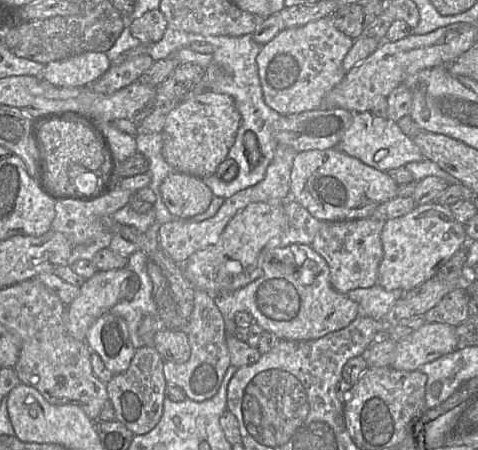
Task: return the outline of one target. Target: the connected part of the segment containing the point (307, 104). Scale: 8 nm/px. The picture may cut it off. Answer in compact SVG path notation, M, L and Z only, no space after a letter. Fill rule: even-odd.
M327 17L300 27L282 29L262 47L256 58L265 103L280 115L322 108L325 96L344 79L347 73L342 63L353 43L354 39L340 32Z

